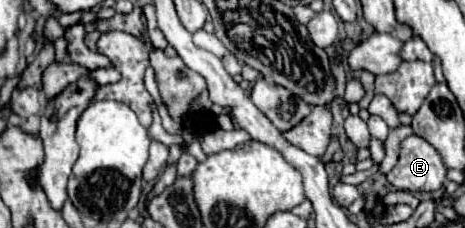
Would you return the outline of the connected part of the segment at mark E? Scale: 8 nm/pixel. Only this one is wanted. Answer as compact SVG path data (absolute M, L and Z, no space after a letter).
M409 135L403 139L399 159L389 171L387 181L401 191L437 191L445 183L445 165L435 147L423 137Z

